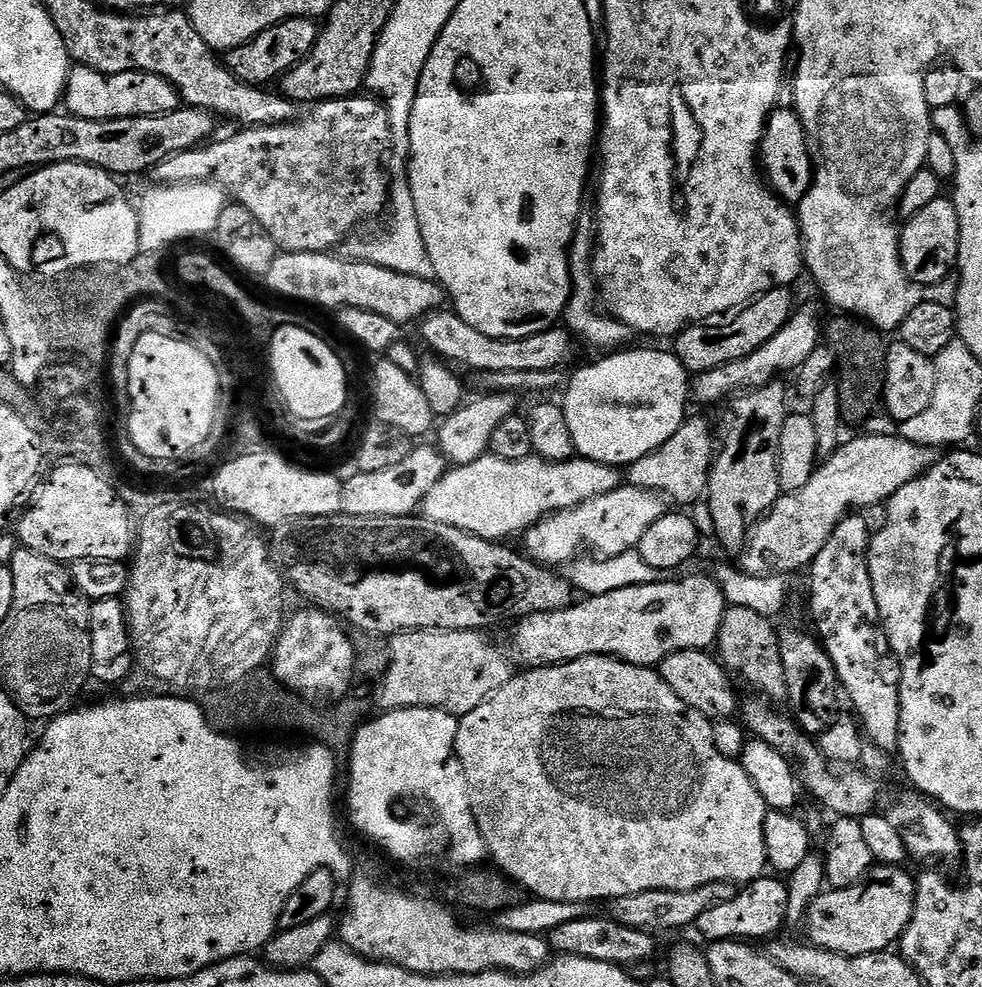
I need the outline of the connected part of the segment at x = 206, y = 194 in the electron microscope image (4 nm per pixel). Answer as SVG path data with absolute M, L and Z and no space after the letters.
M209 182L206 184L169 184L167 186L153 187L153 192L144 196L144 201L138 204L140 217L140 250L144 254L156 254L167 244L176 244L179 240L188 240L191 236L204 236L215 233L218 218L222 214L226 203L226 193L219 184Z

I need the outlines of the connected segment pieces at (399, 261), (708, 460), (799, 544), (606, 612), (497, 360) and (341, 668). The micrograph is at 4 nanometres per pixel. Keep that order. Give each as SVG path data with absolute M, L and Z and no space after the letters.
M393 155L390 160L390 216L392 212L392 225L385 232L376 232L365 240L351 241L351 255L357 260L366 260L370 264L380 264L402 274L411 276L431 277L432 260L422 238L422 230L418 226L418 218L414 210L414 198L408 185L405 157Z
M685 419L684 425L658 450L638 458L638 462L627 465L626 480L631 487L645 488L659 492L661 496L672 500L673 505L692 504L705 495L708 486L708 471L712 469L714 459L714 440L708 437L708 424L704 420Z
M899 434L860 436L849 444L848 441L841 443L836 452L817 467L810 482L806 482L802 490L783 493L776 505L752 529L743 552L739 553L739 567L751 576L771 576L775 572L789 574L788 572L796 572L799 568L807 569L816 560L822 546L826 546L830 534L834 534L834 530L845 516L853 510L872 508L875 504L883 505L898 490L902 490L902 486L923 476L937 459L937 453L933 449L915 445L914 442L904 440Z
M684 574L681 580L668 580L672 578L661 578L655 584L635 584L629 588L622 590L614 590L610 594L602 594L601 596L589 596L573 603L572 607L564 608L561 612L540 612L537 616L526 616L523 620L515 625L516 628L516 652L525 660L525 665L532 668L546 668L553 664L568 664L571 660L581 660L587 656L615 656L617 660L625 660L627 664L638 664L641 666L656 666L660 661L665 660L670 654L681 652L682 650L690 650L698 648L708 650L715 645L716 636L720 633L722 626L722 618L726 611L726 603L723 592L712 580L711 575L699 574L691 575Z
M437 310L419 321L420 336L428 343L429 353L445 362L461 364L474 374L486 371L514 370L560 372L567 364L575 365L578 340L564 326L547 328L525 340L499 340L474 330L455 310Z
M301 610L280 630L270 657L270 671L292 694L315 706L331 706L352 691L352 675L358 672L355 643L343 632L341 621L324 610Z

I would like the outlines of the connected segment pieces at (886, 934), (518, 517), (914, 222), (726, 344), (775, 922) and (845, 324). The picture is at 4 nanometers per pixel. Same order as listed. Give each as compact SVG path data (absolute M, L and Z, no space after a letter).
M876 864L858 882L845 888L832 888L821 892L808 907L808 913L802 921L802 928L808 931L807 943L843 956L889 951L899 941L914 914L916 882L913 873L903 872L904 870L903 867L894 864Z
M486 454L463 466L452 466L444 473L422 505L425 520L442 522L466 530L483 540L507 541L507 536L519 537L536 527L545 516L577 508L595 496L605 496L621 487L622 476L608 464L593 460L541 460L533 454L518 462L506 462Z
M941 194L903 223L900 228L900 265L909 285L940 284L951 272L953 275L960 258L960 223L958 210L951 199Z
M791 287L775 288L757 296L751 304L739 309L729 319L733 319L729 324L724 324L721 328L708 328L712 326L704 322L696 322L685 328L674 340L674 351L680 365L690 374L699 374L754 354L754 350L766 346L766 342L770 342L770 338L774 338L774 334L778 334L778 330L782 330L782 326L786 326L791 320L794 311L792 291Z
M765 874L751 884L743 885L730 902L706 910L694 925L695 931L705 936L705 941L735 940L737 942L756 942L775 937L780 927L785 927L788 919L788 886L783 879Z
M837 315L837 320L827 321L826 340L838 353L838 383L842 421L848 424L864 424L872 411L881 407L884 398L884 375L888 344L885 337L875 328L847 315Z

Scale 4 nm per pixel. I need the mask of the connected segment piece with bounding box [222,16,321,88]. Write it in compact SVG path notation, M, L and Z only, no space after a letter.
M292 16L283 24L275 24L265 32L259 32L253 40L248 40L242 46L229 48L223 57L224 63L234 74L236 80L255 88L262 88L279 81L298 62L302 62L314 50L320 37L321 25L310 16Z

